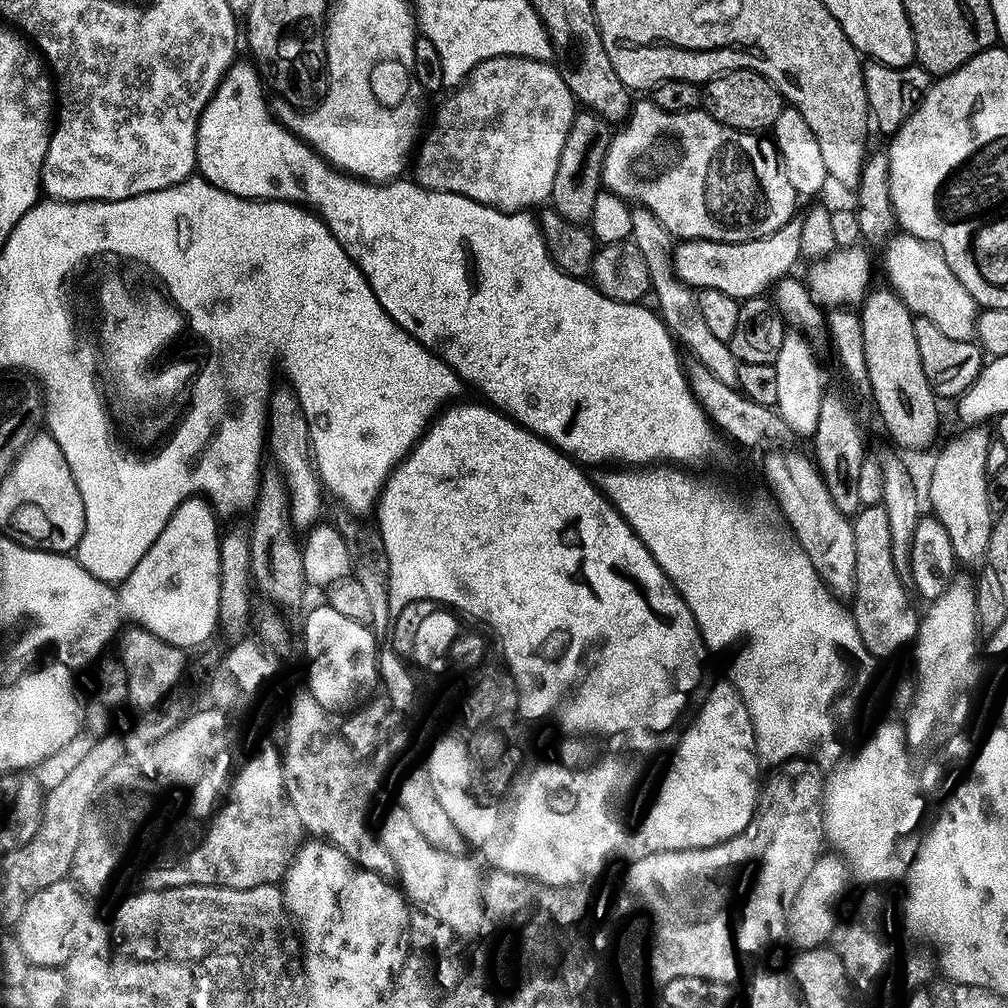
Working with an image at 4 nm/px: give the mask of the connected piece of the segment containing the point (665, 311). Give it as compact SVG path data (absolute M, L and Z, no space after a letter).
M635 207L632 211L633 234L632 242L638 246L642 253L642 258L650 266L650 276L652 282L653 295L658 296L658 315L668 327L668 331L681 345L688 347L688 352L693 361L706 366L708 370L720 382L726 386L736 388L738 382L738 370L741 363L736 360L731 352L728 342L717 339L713 331L709 329L699 310L699 298L693 289L688 288L676 276L676 268L672 264L672 254L674 251L673 237L668 235L665 227L658 222L652 211L648 208Z

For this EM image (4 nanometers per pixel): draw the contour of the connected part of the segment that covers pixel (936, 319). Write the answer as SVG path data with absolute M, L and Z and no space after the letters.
M908 233L891 237L885 245L884 266L887 283L899 294L905 306L919 319L932 322L954 341L969 342L977 333L980 307L958 276L950 269L939 249Z

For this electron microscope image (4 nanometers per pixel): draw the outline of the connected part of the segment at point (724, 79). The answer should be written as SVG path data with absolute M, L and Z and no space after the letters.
M743 68L715 76L702 88L702 108L722 126L739 132L767 133L776 127L786 107L784 95L762 74Z

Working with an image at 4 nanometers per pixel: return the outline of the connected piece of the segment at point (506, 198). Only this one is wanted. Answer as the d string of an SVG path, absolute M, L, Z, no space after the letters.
M499 56L486 61L485 64L480 64L472 71L472 75L460 85L458 91L452 94L452 97L437 110L436 121L433 122L428 137L426 137L426 132L419 145L418 155L420 154L420 157L417 155L414 160L414 168L416 164L415 183L422 188L427 188L429 192L458 194L479 204L496 208L500 212L524 212L535 209L535 204L547 205L552 199L552 191L558 175L559 163L562 160L562 152L566 147L567 136L570 134L572 124L578 115L577 100L574 97L568 100L568 95L571 93L572 91L566 86L564 79L560 77L559 71L551 63L543 60L525 60L523 56Z

